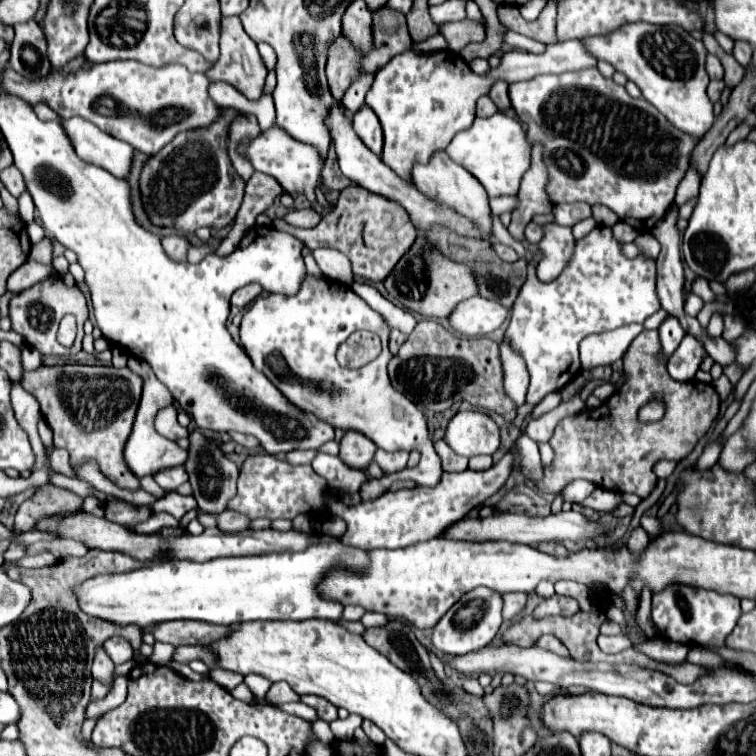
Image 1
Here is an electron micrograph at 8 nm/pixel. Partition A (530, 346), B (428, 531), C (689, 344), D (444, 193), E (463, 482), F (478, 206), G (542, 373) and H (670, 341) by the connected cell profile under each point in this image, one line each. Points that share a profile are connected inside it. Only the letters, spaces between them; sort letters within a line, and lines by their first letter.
A G
B E
C
D F
H

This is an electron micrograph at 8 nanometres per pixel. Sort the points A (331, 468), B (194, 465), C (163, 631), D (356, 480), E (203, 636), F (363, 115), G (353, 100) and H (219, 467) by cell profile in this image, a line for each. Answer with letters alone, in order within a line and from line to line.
A D
B H
C E
F
G

